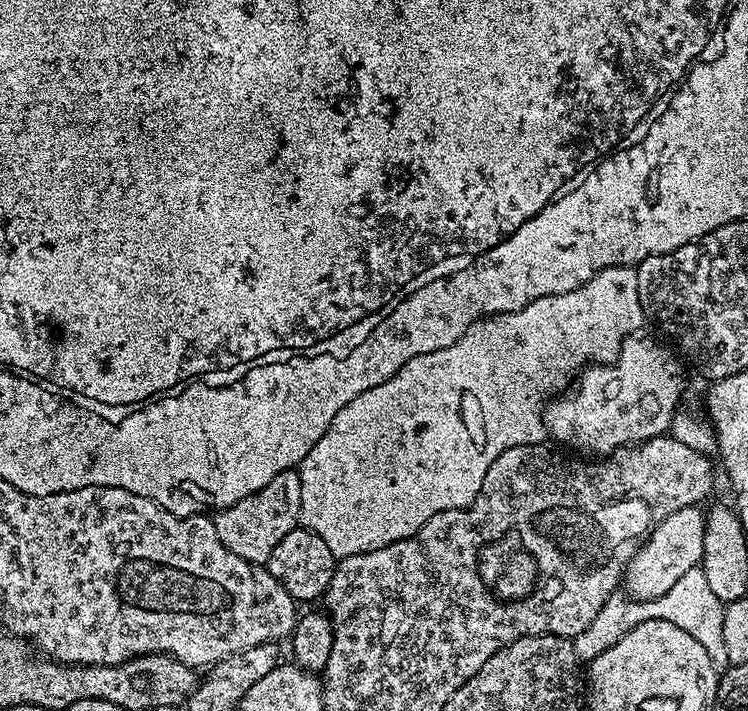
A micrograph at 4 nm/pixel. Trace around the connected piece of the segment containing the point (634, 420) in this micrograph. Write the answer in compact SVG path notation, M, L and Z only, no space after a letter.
M640 339L625 340L611 366L585 368L579 375L580 385L576 392L569 391L564 400L547 405L546 428L550 436L564 444L592 450L596 452L594 454L608 454L617 448L638 444L641 440L663 436L669 431L672 418L682 404L680 395L684 392L684 380L666 349L659 348L652 340Z

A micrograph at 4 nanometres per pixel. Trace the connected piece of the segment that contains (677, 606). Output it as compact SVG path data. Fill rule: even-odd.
M697 566L686 570L686 574L682 574L682 578L674 582L674 586L665 596L659 600L647 601L646 616L649 620L669 620L682 630L686 630L686 634L690 634L690 638L695 638L705 648L706 654L710 654L712 665L718 670L724 670L729 667L726 642L722 635L724 605L725 601L718 599L714 590L710 590L710 582L706 582L703 567Z

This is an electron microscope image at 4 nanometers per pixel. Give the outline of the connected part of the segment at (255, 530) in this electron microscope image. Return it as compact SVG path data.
M299 471L283 472L262 486L262 490L215 513L218 538L222 538L222 546L234 550L234 554L240 558L246 558L252 564L267 565L270 554L274 554L274 546L278 546L278 542L282 542L282 538L286 538L286 534L300 524L301 506L302 482Z

